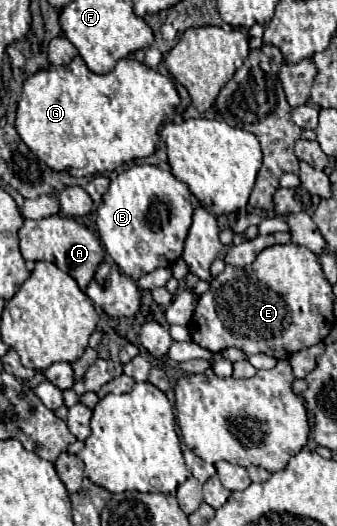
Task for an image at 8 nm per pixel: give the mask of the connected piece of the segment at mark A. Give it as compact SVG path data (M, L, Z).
M60 214L40 218L40 220L24 220L24 226L20 228L18 238L20 238L20 252L26 262L46 260L56 264L62 272L70 274L82 290L86 290L96 268L104 262L104 248L100 240L88 228L80 226L76 220Z

